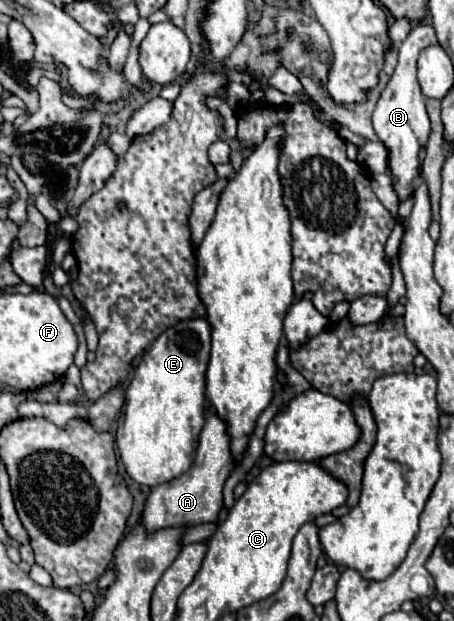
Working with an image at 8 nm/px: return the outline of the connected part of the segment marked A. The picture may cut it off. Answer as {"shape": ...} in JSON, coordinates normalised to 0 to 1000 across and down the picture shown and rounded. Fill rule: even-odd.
{"shape":[[[458,654],[458,670],[454,670],[454,683],[445,689],[441,709],[436,709],[427,747],[401,767],[335,786],[335,792],[322,805],[317,824],[313,824],[322,853],[335,857],[335,853],[348,853],[361,847],[432,847],[441,841],[480,837],[480,824],[489,818],[493,776],[524,750],[529,750],[529,744],[515,738],[511,721],[507,721],[502,683],[471,663],[467,654]]]}

